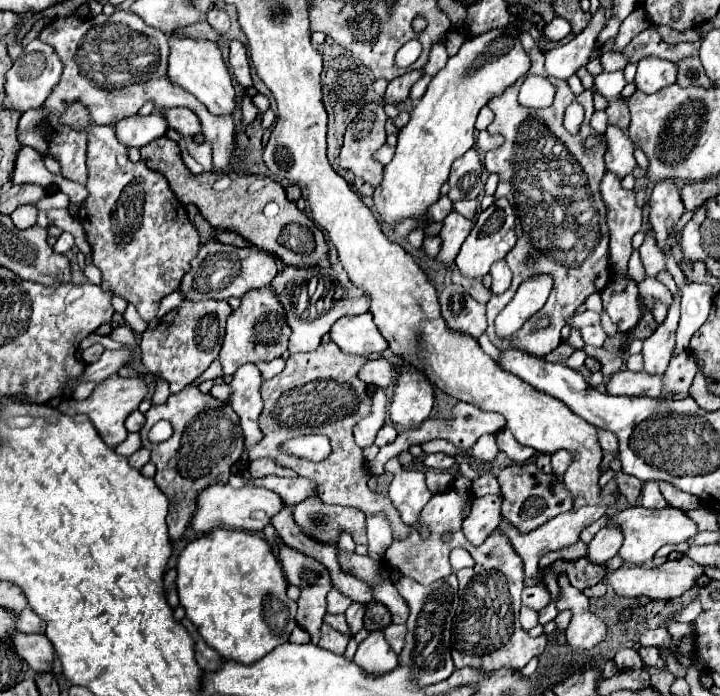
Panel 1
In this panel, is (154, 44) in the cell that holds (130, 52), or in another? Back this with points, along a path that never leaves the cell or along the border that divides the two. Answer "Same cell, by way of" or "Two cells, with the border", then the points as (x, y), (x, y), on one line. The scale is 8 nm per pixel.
Same cell, by way of (142, 47)

